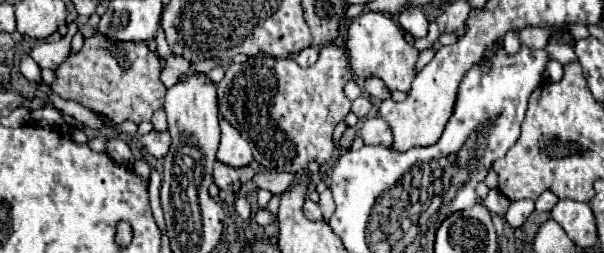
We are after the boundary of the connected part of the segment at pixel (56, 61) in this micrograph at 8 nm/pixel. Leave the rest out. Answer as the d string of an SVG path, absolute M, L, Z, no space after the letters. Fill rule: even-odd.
M69 34L65 38L61 38L59 42L41 42L39 46L33 48L31 58L41 68L57 68L59 64L63 64L63 60L67 60L69 44L71 44Z

